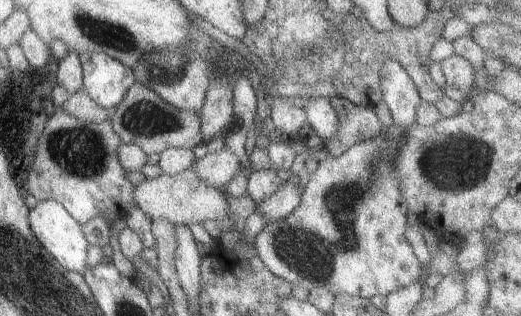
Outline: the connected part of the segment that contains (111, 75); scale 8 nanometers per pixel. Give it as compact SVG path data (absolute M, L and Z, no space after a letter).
M80 53L81 89L97 106L113 109L134 84L132 69L101 53Z

